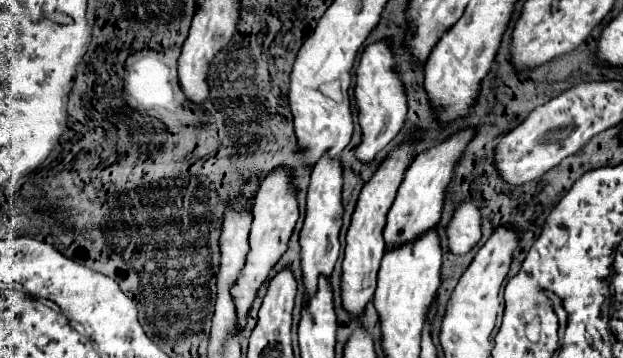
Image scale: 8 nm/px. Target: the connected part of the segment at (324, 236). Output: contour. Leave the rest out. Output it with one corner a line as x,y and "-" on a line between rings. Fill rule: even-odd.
322,158
310,176
308,186
308,202
306,202
306,218
300,230
300,268
302,268
302,284
304,284
304,300
312,298
318,290
318,278
330,278
332,268
340,254
340,216
342,216
342,166
338,158

